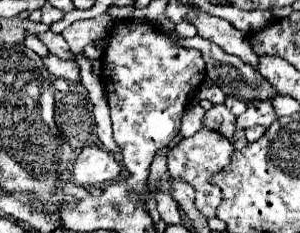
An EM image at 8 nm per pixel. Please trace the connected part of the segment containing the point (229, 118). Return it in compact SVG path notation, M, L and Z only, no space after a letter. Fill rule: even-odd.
M214 105L210 111L206 111L202 125L210 131L220 133L226 139L232 139L236 131L236 117L226 109L226 105Z

